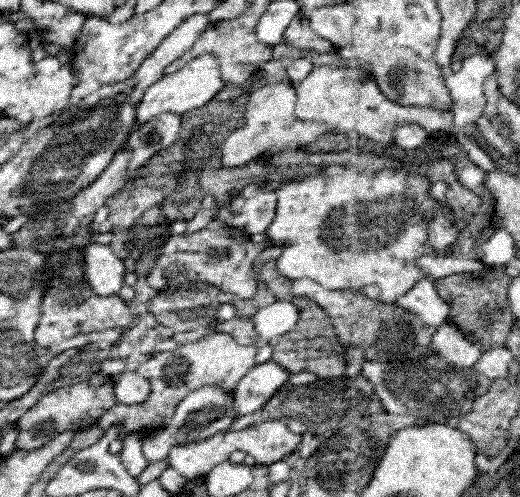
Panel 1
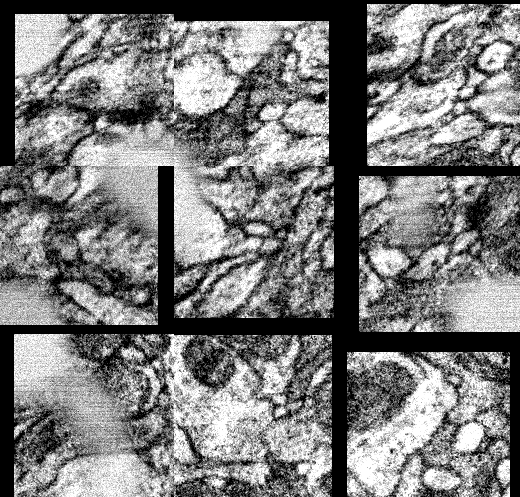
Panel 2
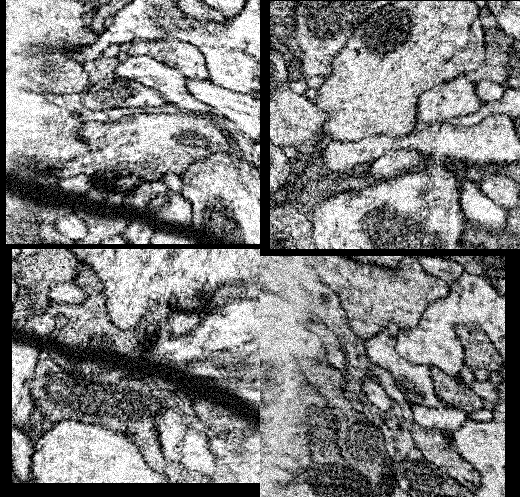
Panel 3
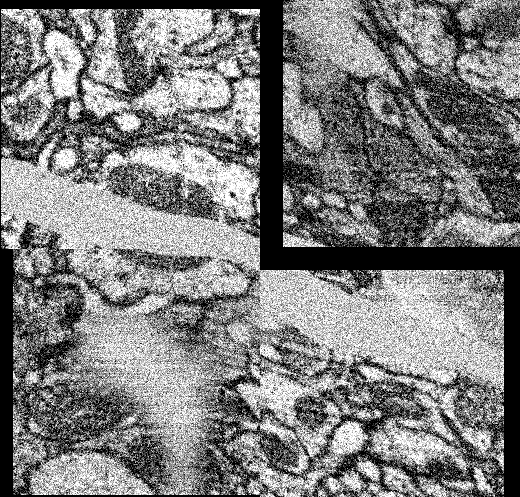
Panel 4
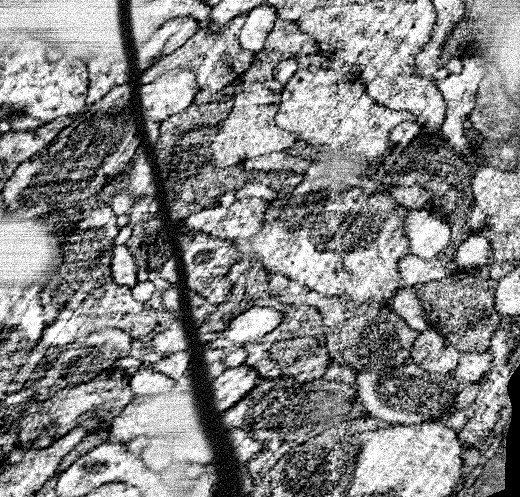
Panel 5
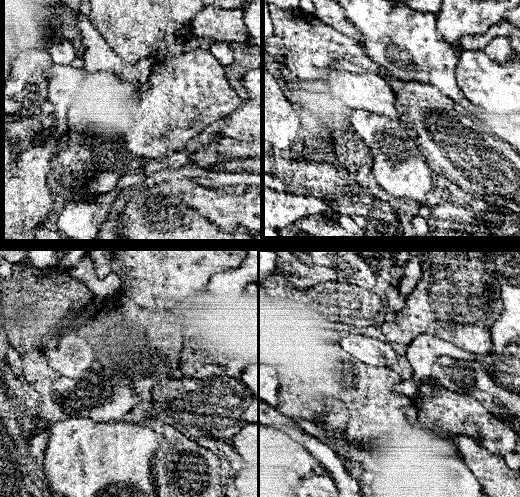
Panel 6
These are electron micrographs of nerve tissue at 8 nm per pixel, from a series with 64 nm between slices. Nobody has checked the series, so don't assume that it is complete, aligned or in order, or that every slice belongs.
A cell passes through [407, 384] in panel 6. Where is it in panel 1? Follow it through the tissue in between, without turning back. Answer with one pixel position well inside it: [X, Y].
[130, 388]

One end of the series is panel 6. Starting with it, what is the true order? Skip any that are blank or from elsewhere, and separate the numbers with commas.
6, 5, 1, 4, 2, 3

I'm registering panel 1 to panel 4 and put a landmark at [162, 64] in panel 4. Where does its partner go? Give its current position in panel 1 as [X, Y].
[366, 68]

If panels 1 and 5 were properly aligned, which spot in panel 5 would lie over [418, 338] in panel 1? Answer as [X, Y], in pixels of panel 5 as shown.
[403, 341]

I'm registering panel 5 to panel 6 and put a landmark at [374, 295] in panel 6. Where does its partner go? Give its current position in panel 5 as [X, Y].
[162, 288]

